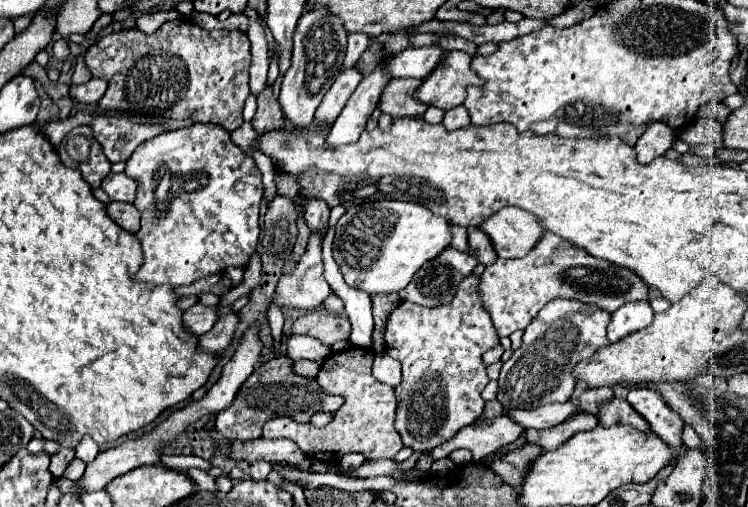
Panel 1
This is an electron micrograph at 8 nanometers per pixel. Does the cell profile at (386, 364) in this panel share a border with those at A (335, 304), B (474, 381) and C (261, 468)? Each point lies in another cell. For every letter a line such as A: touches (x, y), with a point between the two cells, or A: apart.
A: apart
B: touches (400, 364)
C: apart

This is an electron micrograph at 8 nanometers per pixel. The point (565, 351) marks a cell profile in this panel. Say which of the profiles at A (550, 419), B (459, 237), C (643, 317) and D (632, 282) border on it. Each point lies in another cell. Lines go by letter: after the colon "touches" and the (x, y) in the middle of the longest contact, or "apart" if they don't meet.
A: touches (538, 407)
B: apart
C: touches (606, 329)
D: touches (568, 298)

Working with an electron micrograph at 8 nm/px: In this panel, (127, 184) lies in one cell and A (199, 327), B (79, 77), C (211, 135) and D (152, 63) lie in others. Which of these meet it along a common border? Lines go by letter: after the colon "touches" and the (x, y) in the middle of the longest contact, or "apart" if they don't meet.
A: apart
B: apart
C: touches (136, 184)
D: apart

